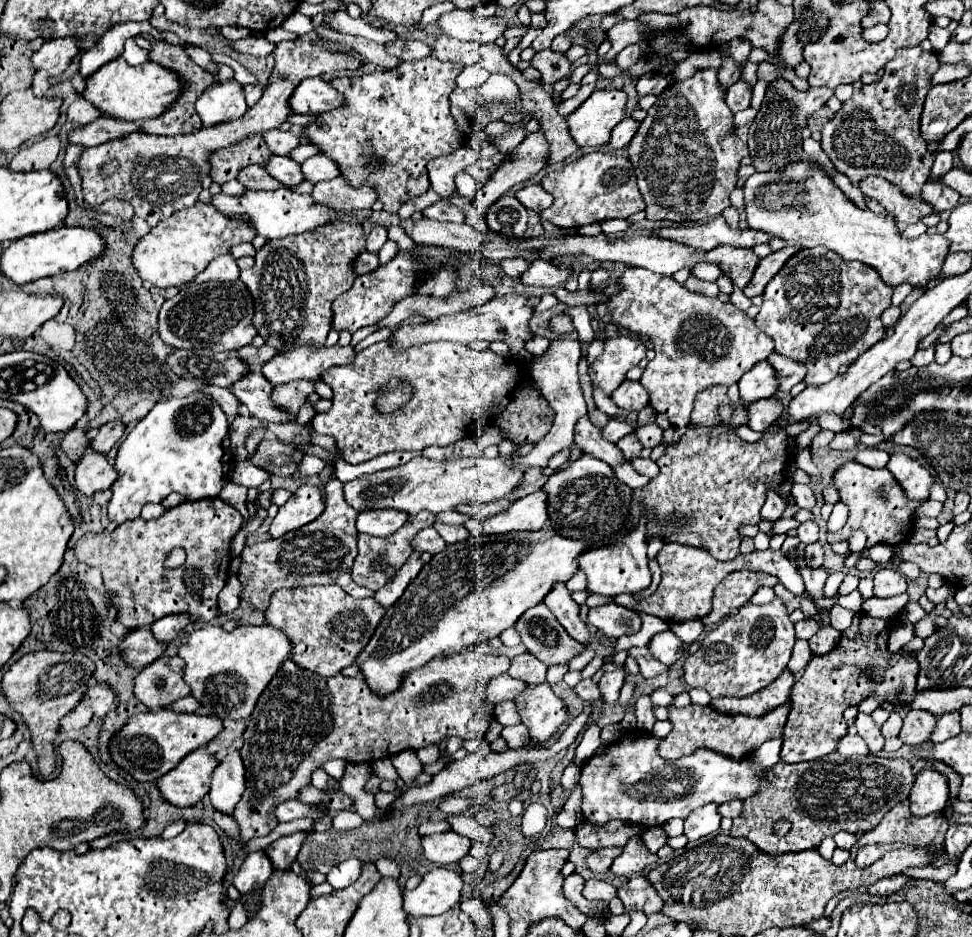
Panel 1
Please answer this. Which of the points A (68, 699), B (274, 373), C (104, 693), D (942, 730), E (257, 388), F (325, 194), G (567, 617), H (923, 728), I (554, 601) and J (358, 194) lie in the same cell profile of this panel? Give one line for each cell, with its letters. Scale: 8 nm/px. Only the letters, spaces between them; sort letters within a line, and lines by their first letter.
A
B
C
D
E
F J
G I
H

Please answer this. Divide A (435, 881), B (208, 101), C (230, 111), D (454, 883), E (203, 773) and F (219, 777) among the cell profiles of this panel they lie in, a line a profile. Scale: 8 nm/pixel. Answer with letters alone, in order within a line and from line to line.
A D
B C
E
F

